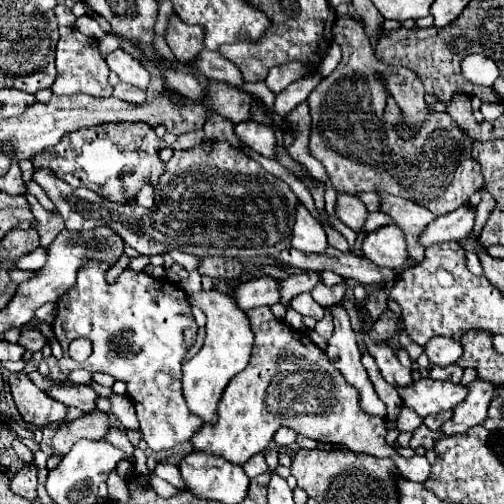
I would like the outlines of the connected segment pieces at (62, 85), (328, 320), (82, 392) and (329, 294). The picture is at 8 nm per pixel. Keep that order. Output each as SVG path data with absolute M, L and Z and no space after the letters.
M60 26L60 40L56 46L56 80L52 84L52 92L60 96L70 94L90 94L96 98L112 96L112 86L108 82L108 66L98 52L98 42L90 36L84 36L74 26Z
M326 310L324 318L316 324L316 332L318 332L322 338L326 338L326 340L332 336L332 332L334 332L334 324L332 324L332 312L330 312L330 310Z
M72 386L72 388L52 388L48 390L48 394L66 404L66 406L74 406L82 412L92 412L96 408L96 400L98 400L98 392L90 386Z
M346 280L332 287L318 283L312 290L312 296L320 306L334 306L344 298L344 292L346 292Z

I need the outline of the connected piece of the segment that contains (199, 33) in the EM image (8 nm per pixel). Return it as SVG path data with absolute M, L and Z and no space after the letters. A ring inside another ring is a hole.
M176 14L170 16L164 40L178 62L192 62L204 50L204 30L200 26L178 26Z

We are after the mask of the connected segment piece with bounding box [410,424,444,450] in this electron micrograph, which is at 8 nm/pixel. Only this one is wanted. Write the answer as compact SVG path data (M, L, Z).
M422 424L422 426L418 426L418 428L412 432L410 448L418 448L418 446L424 446L426 450L428 450L428 448L434 448L434 442L436 442L440 436L444 436L444 434L432 432L432 430L428 430L428 428Z

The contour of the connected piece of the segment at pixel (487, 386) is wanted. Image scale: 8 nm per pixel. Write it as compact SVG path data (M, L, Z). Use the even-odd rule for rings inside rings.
M474 380L466 388L468 388L468 396L454 408L454 416L448 422L444 422L440 428L448 436L462 434L472 426L478 426L486 418L488 404L494 396L494 384L484 380Z

